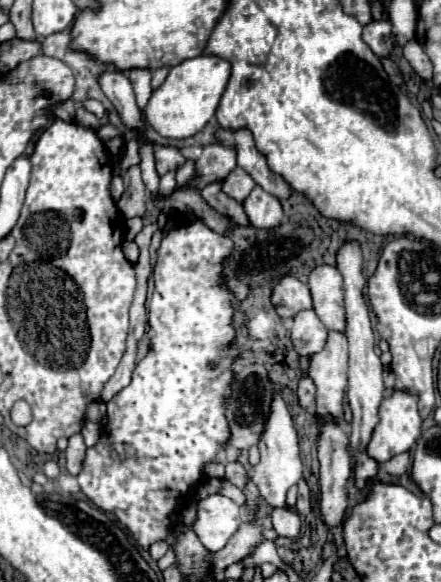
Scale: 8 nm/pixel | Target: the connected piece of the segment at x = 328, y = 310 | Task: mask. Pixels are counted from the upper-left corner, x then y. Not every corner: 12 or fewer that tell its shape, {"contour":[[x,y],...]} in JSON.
{"contour":[[332,265],[310,277],[314,311],[334,331],[344,331],[342,277]]}

